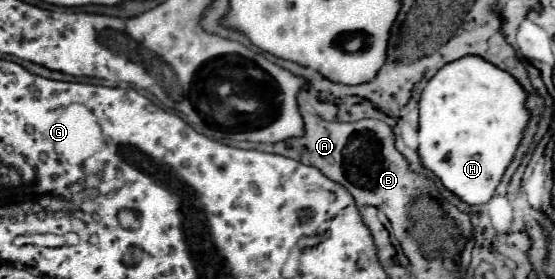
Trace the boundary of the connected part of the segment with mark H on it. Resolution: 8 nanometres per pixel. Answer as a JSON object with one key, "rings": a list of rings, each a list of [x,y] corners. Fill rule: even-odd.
{"rings":[[[463,57],[445,67],[441,67],[433,79],[425,85],[419,101],[419,147],[417,155],[421,157],[423,167],[433,171],[443,187],[457,195],[469,205],[487,203],[495,187],[499,185],[507,165],[511,163],[517,145],[521,143],[523,129],[529,121],[529,111],[525,109],[527,93],[523,87],[505,71],[489,65],[481,57]]]}

